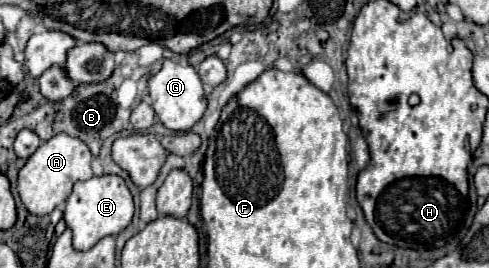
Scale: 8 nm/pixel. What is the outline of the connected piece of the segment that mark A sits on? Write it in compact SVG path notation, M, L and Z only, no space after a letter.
M54 135L52 139L44 141L32 157L24 163L24 167L18 171L16 179L16 191L22 201L22 205L32 215L50 215L60 203L64 203L72 191L72 185L82 179L92 177L92 153L90 149L76 137L70 135Z

